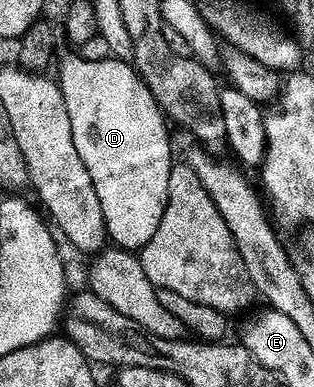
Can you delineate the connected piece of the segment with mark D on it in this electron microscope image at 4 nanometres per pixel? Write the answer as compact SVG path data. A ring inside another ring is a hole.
M71 54L75 55L67 55L60 61L57 82L65 97L65 109L69 109L73 145L77 145L85 169L89 169L89 177L93 177L93 189L97 189L97 201L101 201L101 213L105 213L110 242L120 249L144 247L149 237L157 233L167 204L169 173L173 166L171 139L167 136L168 120L130 62L114 57L84 61L82 54Z

